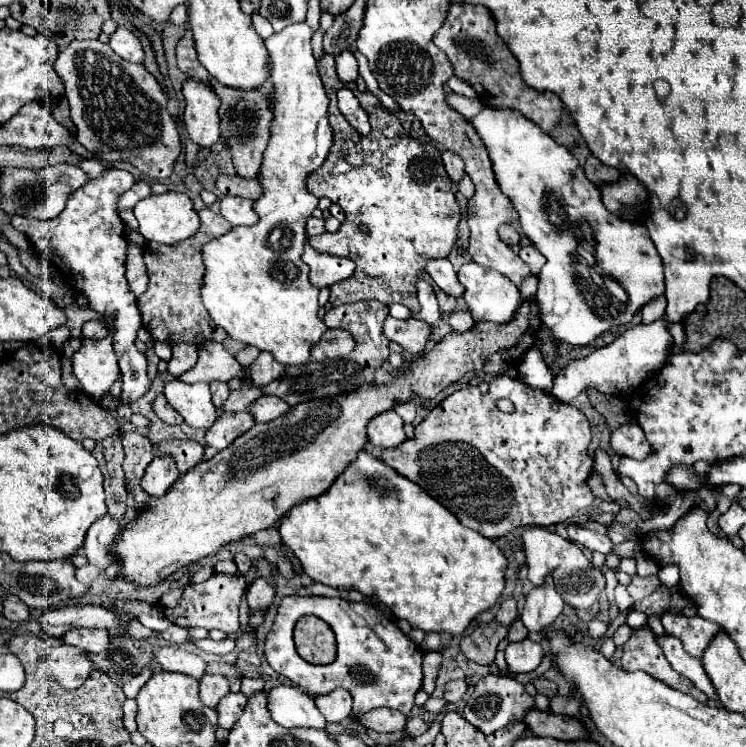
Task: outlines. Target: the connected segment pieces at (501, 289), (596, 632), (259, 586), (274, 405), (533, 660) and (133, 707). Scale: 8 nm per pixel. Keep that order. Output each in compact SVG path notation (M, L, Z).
M472 261L472 263L462 265L462 269L458 271L458 277L460 277L460 283L466 287L464 299L466 299L466 305L470 309L470 315L474 317L474 321L508 323L514 317L514 311L520 307L520 301L522 301L520 291L508 277L504 277L498 271L488 271Z
M592 619L592 621L588 623L588 635L590 635L590 639L598 641L598 639L606 633L608 625L610 625L608 621L598 621L598 619Z
M262 577L254 579L250 589L248 589L248 595L246 595L246 601L248 601L248 611L250 613L266 613L274 601L274 589L272 585L268 585L268 581L264 581Z
M268 397L266 399L256 399L254 401L254 407L252 407L252 415L256 417L258 423L268 423L268 421L274 421L276 417L284 415L290 407L278 399L278 397Z
M524 639L518 643L508 643L508 647L506 647L506 663L508 663L510 671L516 675L534 671L540 665L542 657L544 657L542 645L530 641L530 639Z
M126 699L126 703L124 703L124 723L126 723L128 731L136 729L136 711L138 711L136 701L134 699Z

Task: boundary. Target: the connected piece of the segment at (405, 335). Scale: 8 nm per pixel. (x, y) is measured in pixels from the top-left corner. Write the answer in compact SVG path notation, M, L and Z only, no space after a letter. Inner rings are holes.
M388 315L384 321L384 335L390 341L398 343L408 355L420 355L430 339L430 325L416 317L400 321Z

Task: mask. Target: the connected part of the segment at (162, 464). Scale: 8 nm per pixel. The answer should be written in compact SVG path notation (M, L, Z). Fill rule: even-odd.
M154 457L142 477L142 489L150 497L162 497L178 477L180 473L170 457Z

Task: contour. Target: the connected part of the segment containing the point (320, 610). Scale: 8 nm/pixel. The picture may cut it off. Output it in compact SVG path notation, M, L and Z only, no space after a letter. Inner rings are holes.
M284 597L278 607L274 627L266 637L266 659L276 673L288 677L296 687L310 695L326 695L338 687L346 689L354 699L354 717L380 707L396 709L408 715L414 707L414 695L422 687L422 655L422 649L372 605L330 597ZM304 615L316 615L336 631L338 657L334 663L310 665L296 653L292 631L296 621Z

